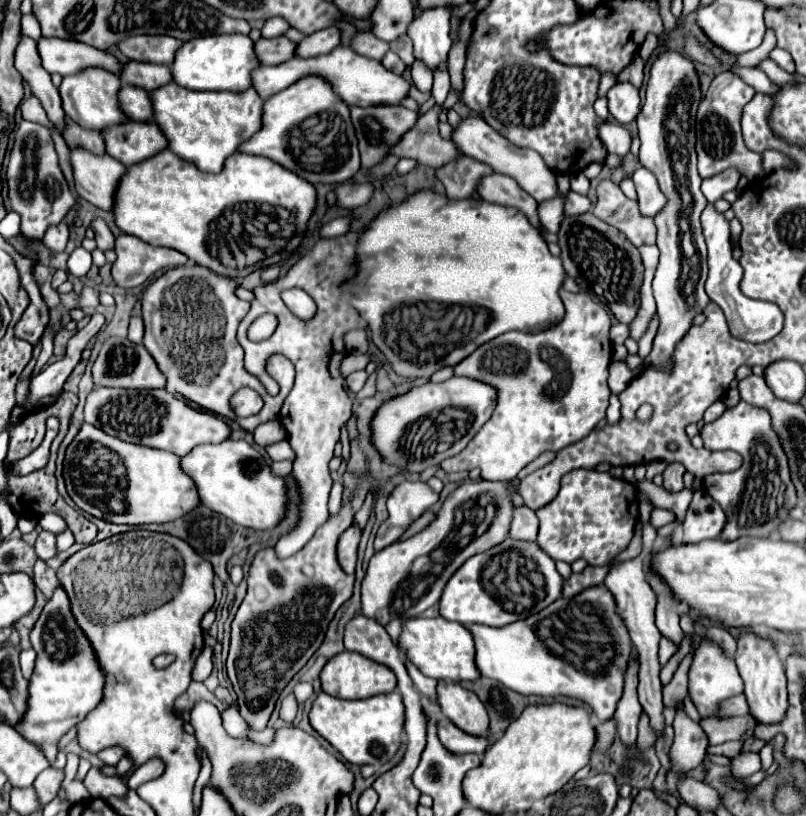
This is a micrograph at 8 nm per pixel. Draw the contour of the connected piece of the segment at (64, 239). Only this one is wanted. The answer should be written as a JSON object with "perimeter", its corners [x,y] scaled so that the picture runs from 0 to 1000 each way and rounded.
{"perimeter":[[[74,271],[74,273],[60,278],[60,286],[55,286],[52,298],[57,300],[57,305],[62,310],[77,310],[84,298],[86,286],[87,281],[84,276],[79,271]]]}

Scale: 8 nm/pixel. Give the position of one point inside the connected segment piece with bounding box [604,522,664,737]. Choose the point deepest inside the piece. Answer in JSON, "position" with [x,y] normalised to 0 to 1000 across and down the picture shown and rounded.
{"position":[789,737]}

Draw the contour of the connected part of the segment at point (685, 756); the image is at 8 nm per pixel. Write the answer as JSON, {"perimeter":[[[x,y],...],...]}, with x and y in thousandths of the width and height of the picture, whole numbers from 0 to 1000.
{"perimeter":[[[846,869],[839,871],[836,881],[836,911],[831,915],[831,935],[834,945],[841,950],[854,947],[871,938],[876,928],[878,906],[866,886],[854,881]]]}

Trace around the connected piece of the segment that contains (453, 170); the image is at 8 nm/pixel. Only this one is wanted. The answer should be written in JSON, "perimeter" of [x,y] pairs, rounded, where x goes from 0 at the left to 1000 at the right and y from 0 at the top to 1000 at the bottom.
{"perimeter":[[[576,190],[571,197],[551,207],[543,207],[541,217],[551,224],[553,241],[568,246],[568,244],[583,244],[591,237],[591,232],[586,232],[586,224],[593,224],[608,210],[610,207],[605,202]]]}

